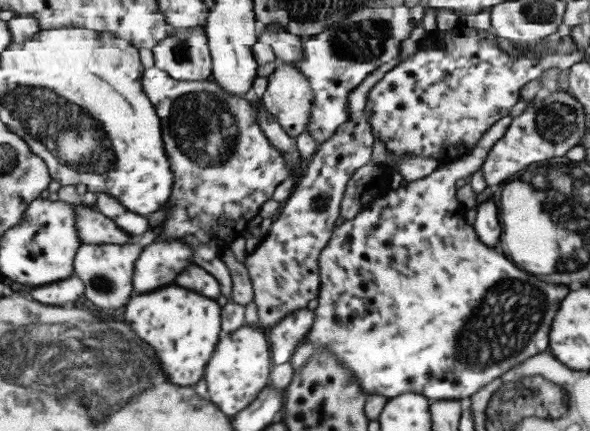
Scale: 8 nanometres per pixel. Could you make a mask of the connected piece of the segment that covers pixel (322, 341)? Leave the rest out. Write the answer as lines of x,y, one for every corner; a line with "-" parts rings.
509,115
500,118
465,156
441,164
433,174
420,181
390,190
355,219
335,228
321,258
318,316
310,334
293,355
291,362
295,372
315,354
333,352
344,367
357,375
368,396
381,393
393,398
417,393
431,402
464,402
505,370
547,348
551,318
569,288
565,284
547,284
521,272
499,249
486,247
475,235
474,228
465,222
463,214
455,212
459,208
455,200
455,180
480,170
487,151
503,136
510,122

